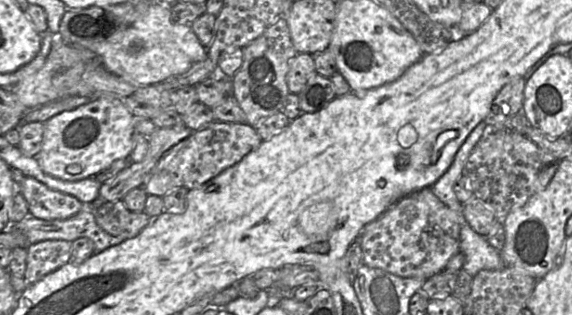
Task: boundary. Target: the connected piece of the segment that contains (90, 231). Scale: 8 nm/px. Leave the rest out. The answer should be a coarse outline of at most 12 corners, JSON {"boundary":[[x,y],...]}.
{"boundary":[[90,205],[63,220],[28,216],[29,244],[93,241],[95,253],[120,244],[104,231]]}

